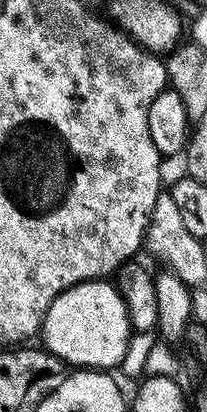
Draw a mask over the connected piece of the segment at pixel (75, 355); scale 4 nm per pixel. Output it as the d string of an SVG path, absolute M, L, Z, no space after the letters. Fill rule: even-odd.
M110 280L83 281L69 287L49 307L41 330L42 344L71 367L111 371L119 367L133 330L118 288ZM111 284L111 285L110 285Z

